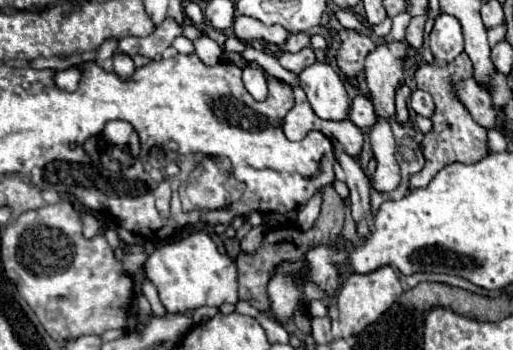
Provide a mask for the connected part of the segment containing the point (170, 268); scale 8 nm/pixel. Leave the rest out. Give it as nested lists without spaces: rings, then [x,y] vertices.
[[[191,233],[189,237],[155,249],[145,261],[145,275],[157,287],[159,299],[169,313],[185,313],[203,305],[235,303],[235,263],[227,255],[219,255],[207,233]]]

